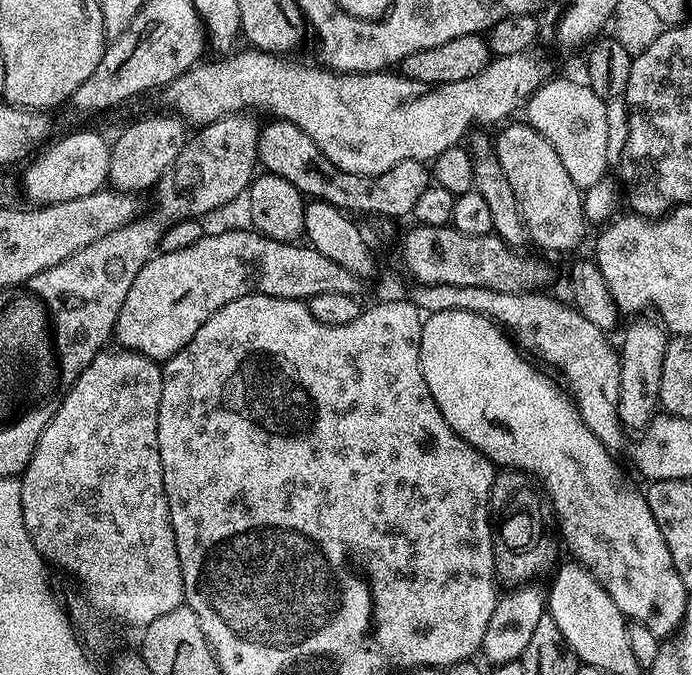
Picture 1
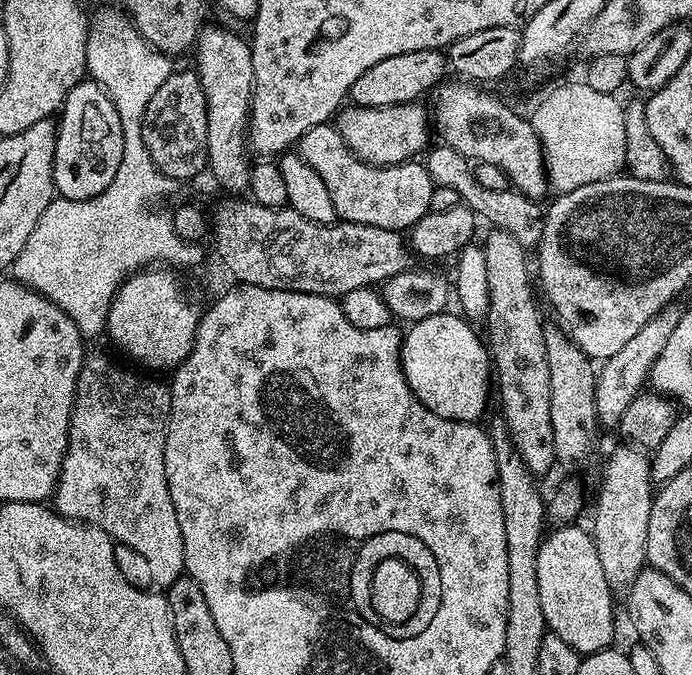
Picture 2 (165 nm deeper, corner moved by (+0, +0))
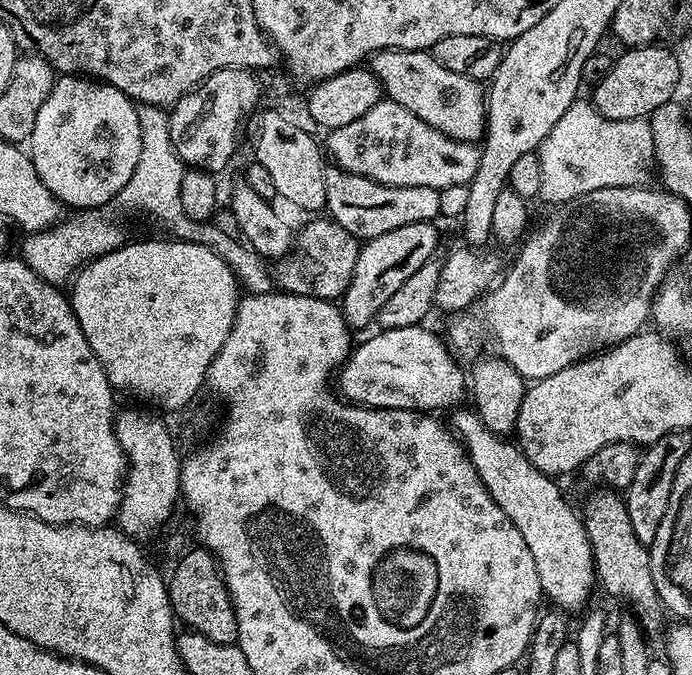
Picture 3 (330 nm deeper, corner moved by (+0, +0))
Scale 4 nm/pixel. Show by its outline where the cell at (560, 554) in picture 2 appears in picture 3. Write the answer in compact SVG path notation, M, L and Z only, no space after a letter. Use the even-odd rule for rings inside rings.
M457 407L451 416L450 428L468 453L478 478L506 518L518 526L518 534L526 538L526 546L530 546L530 554L534 554L534 566L538 566L541 593L568 612L578 611L591 596L592 586L595 587L597 579L592 543L588 540L577 509L575 512L568 505L567 498L556 485L559 483L553 477L528 461L519 443L511 439L508 441L501 433L490 431L486 422L482 422L482 418L478 418L471 407Z

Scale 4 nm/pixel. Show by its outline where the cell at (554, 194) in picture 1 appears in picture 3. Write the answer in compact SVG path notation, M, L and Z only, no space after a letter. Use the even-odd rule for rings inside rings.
M387 48L371 56L370 67L387 99L393 100L398 106L406 106L410 114L422 118L422 122L434 126L434 130L442 130L442 134L450 138L458 138L462 142L483 141L486 123L486 88L481 81L470 78L466 74L454 74L454 70L446 70L446 66L439 64L428 50L411 52Z

